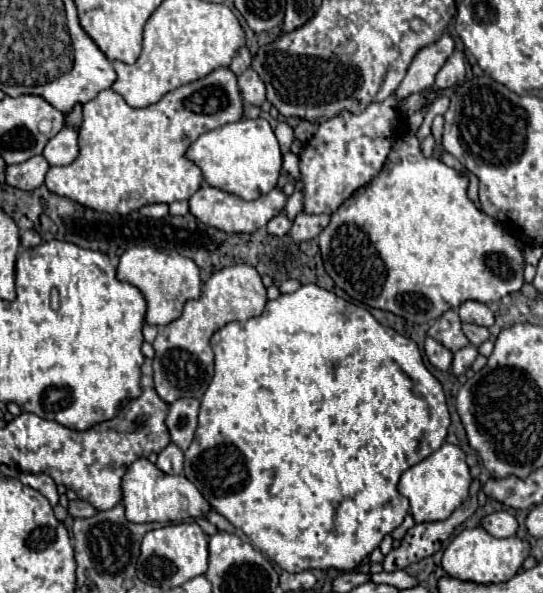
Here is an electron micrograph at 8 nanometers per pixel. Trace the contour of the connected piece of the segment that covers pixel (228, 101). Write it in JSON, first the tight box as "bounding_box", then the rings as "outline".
{"bounding_box":[46,68,242,216],"outline":[[[218,68],[202,80],[184,84],[156,104],[146,108],[130,108],[120,94],[114,90],[102,90],[94,100],[82,106],[84,122],[78,130],[78,146],[80,152],[76,160],[68,166],[52,166],[46,174],[46,188],[58,196],[66,196],[86,208],[92,208],[102,214],[120,214],[126,216],[146,204],[156,202],[176,202],[188,200],[202,186],[200,168],[184,158],[186,148],[204,132],[214,130],[216,126],[224,126],[228,122],[236,122],[242,118],[242,96],[238,90],[236,76],[228,68]]]}

